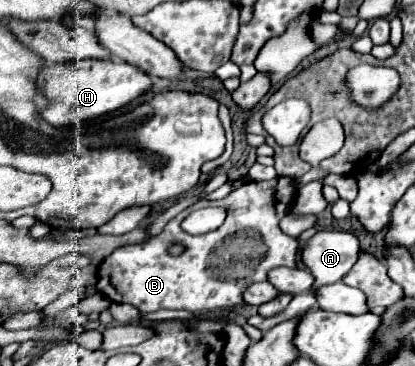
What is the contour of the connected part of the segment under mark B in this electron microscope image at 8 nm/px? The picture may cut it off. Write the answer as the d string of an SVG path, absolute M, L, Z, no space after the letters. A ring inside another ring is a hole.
M277 176L269 182L245 182L241 188L233 190L227 198L213 202L213 206L225 206L227 208L227 218L225 218L223 226L219 226L213 232L201 234L201 236L191 236L191 234L183 232L181 222L191 212L191 208L187 208L181 214L177 214L165 226L165 230L159 236L155 236L151 240L145 240L141 244L121 246L109 258L105 258L103 264L99 266L97 288L111 302L127 302L127 304L133 304L135 308L139 308L141 312L155 312L155 310L167 308L167 310L187 310L191 314L207 314L207 312L213 312L213 310L225 310L225 308L239 306L239 304L243 304L243 292L253 282L267 280L267 272L271 268L279 268L279 266L295 268L297 266L297 254L299 254L299 248L301 248L299 238L287 236L279 228L279 220L283 216L287 216L293 200L295 200L295 194L297 194L295 180L287 178L287 176ZM245 234L253 234L257 238L255 246L247 246L247 242L243 238ZM173 244L183 244L185 252L181 252L179 256L171 256L169 248ZM215 252L217 252L217 272L211 272L211 262L215 258ZM251 262L255 262L257 268L251 274L245 274L247 268L251 266Z

